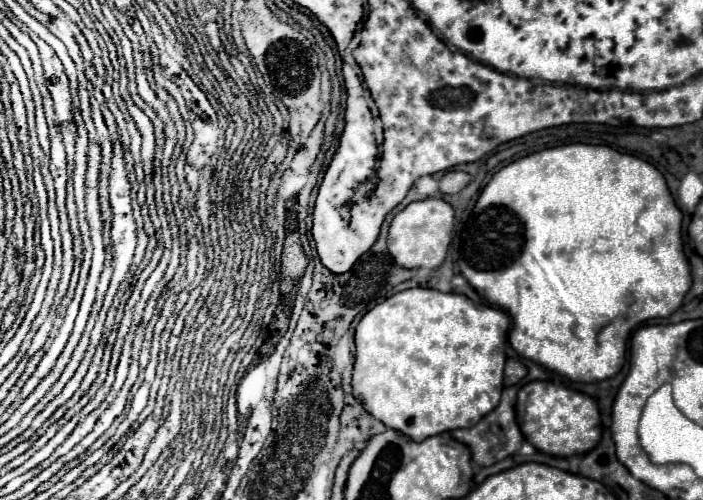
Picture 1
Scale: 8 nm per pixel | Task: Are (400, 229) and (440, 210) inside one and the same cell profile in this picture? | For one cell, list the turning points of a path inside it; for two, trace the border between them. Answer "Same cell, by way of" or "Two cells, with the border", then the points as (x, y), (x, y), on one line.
Same cell, by way of (423, 229)

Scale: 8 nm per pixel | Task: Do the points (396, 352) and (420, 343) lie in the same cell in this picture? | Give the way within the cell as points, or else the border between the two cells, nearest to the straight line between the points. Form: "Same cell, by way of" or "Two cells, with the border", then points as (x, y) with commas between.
Same cell, by way of (408, 347)

